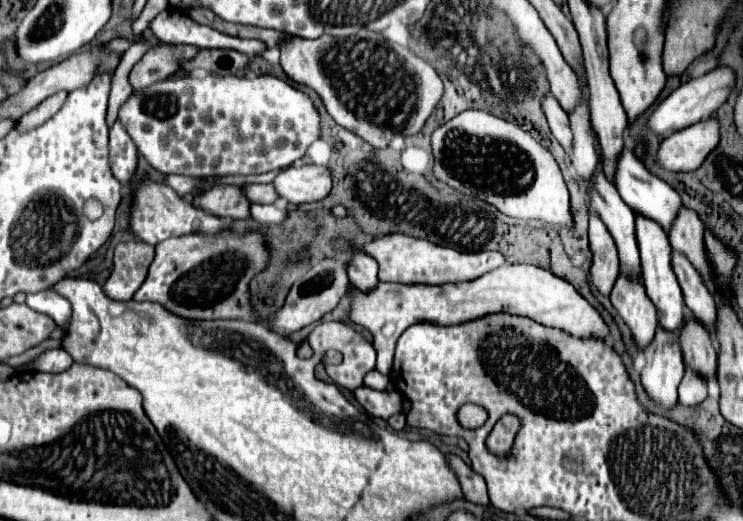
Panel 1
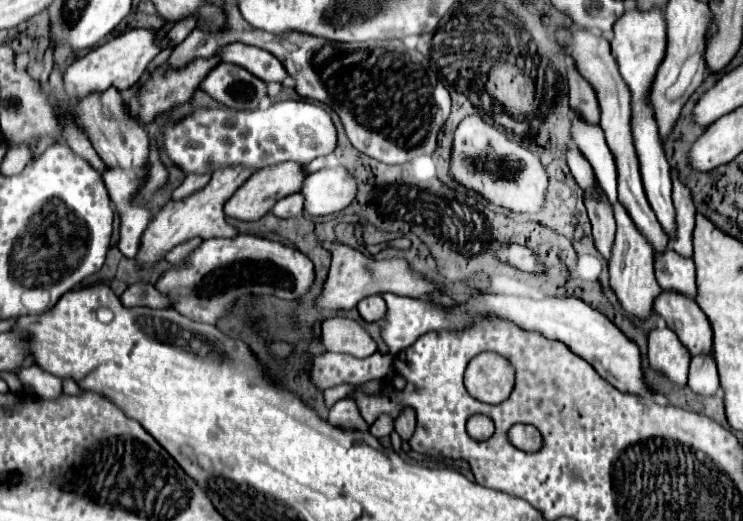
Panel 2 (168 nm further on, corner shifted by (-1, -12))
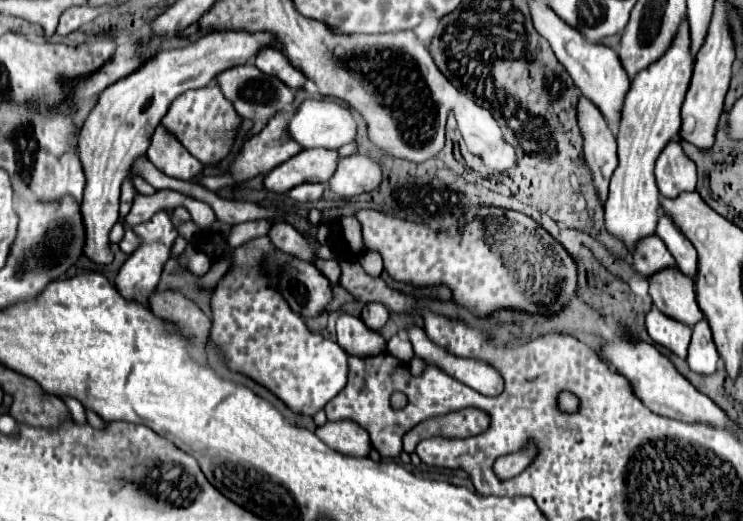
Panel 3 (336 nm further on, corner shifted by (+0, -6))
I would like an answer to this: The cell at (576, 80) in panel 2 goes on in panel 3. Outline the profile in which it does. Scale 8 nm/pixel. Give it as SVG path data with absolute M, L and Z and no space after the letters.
M579 96L577 102L577 124L583 136L583 160L591 172L595 192L601 204L607 202L609 178L615 172L617 160L617 142L599 108L591 100Z

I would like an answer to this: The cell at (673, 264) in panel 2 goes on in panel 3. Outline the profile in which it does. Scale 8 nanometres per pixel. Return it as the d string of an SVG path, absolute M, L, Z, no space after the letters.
M651 236L647 242L641 242L639 248L635 246L633 252L633 266L643 276L651 276L665 268L677 268L675 258L669 254L667 246L659 236Z

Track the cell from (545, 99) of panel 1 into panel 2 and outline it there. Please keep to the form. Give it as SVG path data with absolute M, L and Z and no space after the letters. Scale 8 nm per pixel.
M578 148L568 150L568 166L582 190L592 190L596 186L596 178L592 176L592 166L588 164L588 160L584 160Z

